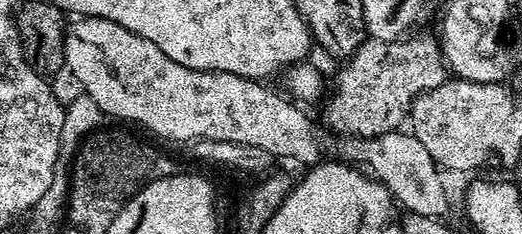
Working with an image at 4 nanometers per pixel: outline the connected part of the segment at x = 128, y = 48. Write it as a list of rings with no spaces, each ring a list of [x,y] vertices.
[[[95,16],[75,19],[66,30],[65,67],[68,72],[70,68],[71,74],[78,79],[78,84],[82,87],[79,89],[90,96],[92,102],[96,102],[96,106],[107,117],[115,116],[118,119],[115,121],[118,122],[131,120],[134,124],[143,124],[148,131],[155,132],[166,140],[195,142],[220,139],[221,142],[244,143],[247,146],[260,146],[276,158],[282,159],[283,156],[286,160],[295,160],[298,164],[306,164],[305,166],[319,163],[323,159],[322,152],[327,152],[330,155],[327,157],[337,157],[339,161],[349,162],[354,166],[370,164],[369,171],[374,179],[379,180],[390,191],[390,195],[406,212],[442,218],[450,208],[450,200],[446,197],[446,184],[442,181],[443,173],[432,154],[424,150],[424,142],[420,142],[414,135],[406,133],[405,136],[405,131],[399,130],[377,136],[375,140],[361,140],[359,136],[339,139],[337,135],[326,130],[318,133],[319,125],[314,125],[298,109],[301,107],[293,99],[285,95],[277,96],[272,89],[266,88],[270,86],[265,83],[245,80],[243,76],[231,72],[201,72],[190,70],[188,66],[180,66],[180,62],[172,62],[168,54],[152,46],[148,38],[140,38],[124,30],[124,26],[116,22],[108,22]]]

